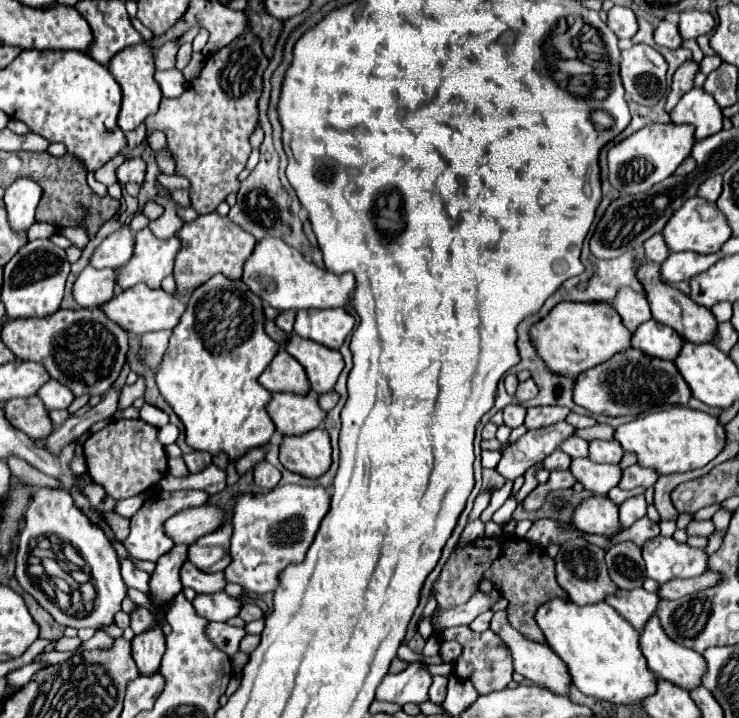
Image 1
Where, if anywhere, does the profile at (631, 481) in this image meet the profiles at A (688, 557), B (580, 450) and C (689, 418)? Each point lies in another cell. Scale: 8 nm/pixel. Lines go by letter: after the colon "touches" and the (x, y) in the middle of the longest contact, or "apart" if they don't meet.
A: apart
B: apart
C: touches (648, 467)

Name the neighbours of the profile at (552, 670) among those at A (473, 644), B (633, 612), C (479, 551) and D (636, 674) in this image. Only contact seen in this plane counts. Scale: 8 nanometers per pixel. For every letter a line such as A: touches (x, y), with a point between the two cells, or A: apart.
A: touches (507, 647)
B: apart
C: touches (519, 631)
D: touches (562, 660)

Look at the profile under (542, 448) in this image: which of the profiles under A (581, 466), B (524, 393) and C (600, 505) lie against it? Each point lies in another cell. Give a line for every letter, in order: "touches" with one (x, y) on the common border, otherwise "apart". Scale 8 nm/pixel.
A: apart
B: apart
C: apart

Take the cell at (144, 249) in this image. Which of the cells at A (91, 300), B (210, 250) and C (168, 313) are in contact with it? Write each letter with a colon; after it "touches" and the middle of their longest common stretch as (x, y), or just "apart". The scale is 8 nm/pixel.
A: touches (115, 275)
B: touches (178, 253)
C: touches (145, 285)

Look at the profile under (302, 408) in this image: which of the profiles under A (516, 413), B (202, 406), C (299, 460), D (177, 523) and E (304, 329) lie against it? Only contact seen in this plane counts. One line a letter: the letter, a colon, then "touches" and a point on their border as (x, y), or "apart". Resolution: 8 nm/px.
A: apart
B: touches (269, 414)
C: touches (305, 432)
D: apart
E: apart

